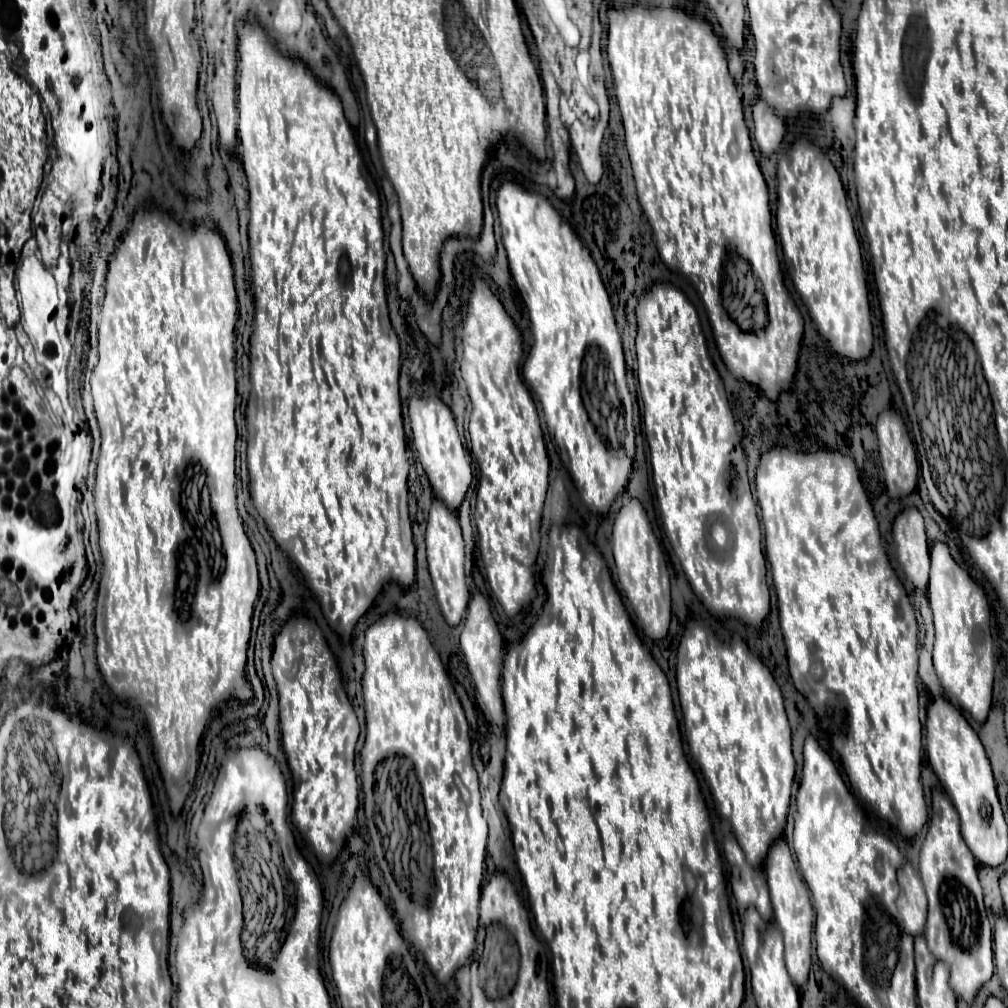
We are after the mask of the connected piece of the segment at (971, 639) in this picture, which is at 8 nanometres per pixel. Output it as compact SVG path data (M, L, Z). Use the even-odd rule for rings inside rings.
M936 542L930 550L932 572L928 584L928 600L934 614L936 640L934 640L934 666L944 692L950 692L974 720L984 722L992 706L994 686L994 640L990 632L990 606L984 590L972 580L972 576L960 568L950 554L946 542Z

